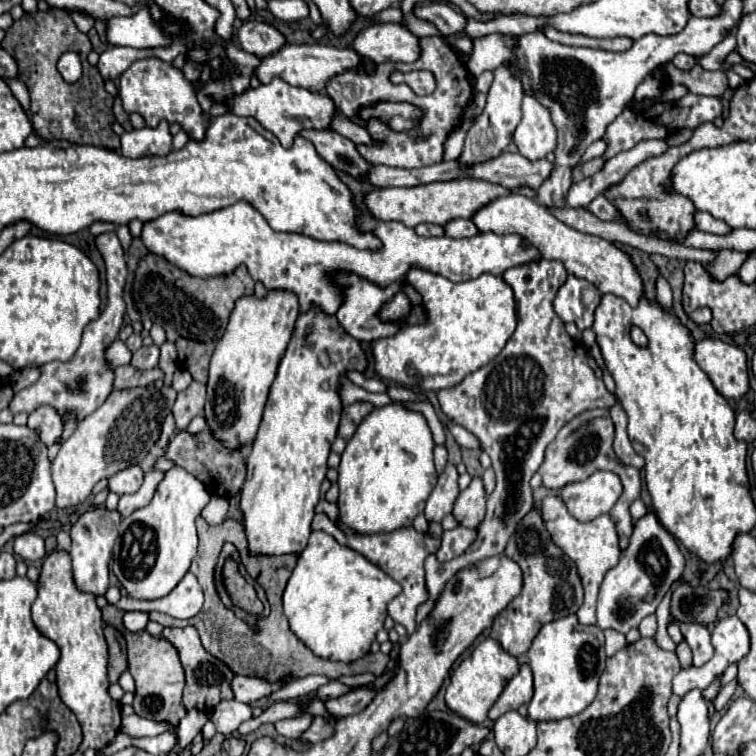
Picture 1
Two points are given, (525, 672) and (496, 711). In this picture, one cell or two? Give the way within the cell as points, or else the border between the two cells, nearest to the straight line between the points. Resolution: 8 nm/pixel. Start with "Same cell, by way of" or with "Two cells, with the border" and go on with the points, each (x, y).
Same cell, by way of (525, 684)

